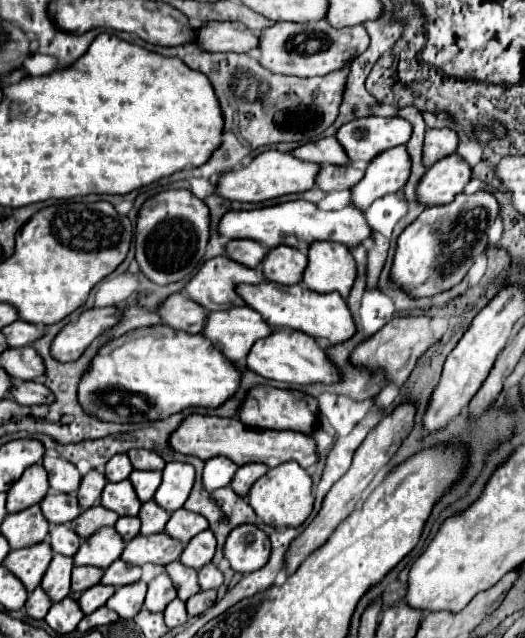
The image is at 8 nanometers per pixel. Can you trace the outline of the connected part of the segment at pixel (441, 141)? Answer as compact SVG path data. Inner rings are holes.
M442 127L442 129L428 129L426 141L424 141L424 165L432 167L438 159L452 155L458 149L458 135L454 129Z

